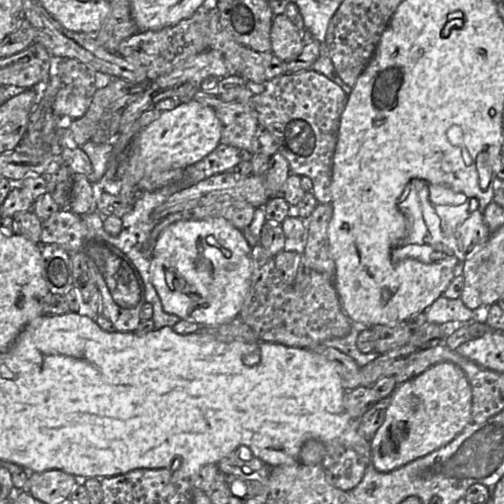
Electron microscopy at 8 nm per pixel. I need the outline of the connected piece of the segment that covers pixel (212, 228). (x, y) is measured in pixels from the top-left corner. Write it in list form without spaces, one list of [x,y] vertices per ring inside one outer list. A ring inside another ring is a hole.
[[[223,218],[175,222],[160,233],[151,250],[150,277],[163,310],[199,327],[225,324],[239,316],[249,292],[251,275],[251,248],[242,231]]]

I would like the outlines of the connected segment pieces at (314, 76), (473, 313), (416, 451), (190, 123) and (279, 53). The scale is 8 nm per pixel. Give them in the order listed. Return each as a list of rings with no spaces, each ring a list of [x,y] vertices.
[[[315,71],[284,74],[263,83],[247,82],[237,101],[247,107],[257,120],[278,140],[279,152],[289,164],[290,172],[307,176],[313,183],[311,192],[320,204],[331,203],[331,177],[333,156],[338,139],[341,114],[348,95],[336,83]]]
[[[443,295],[437,298],[424,312],[426,322],[443,324],[449,321],[468,321],[470,319],[486,323],[487,307],[471,310],[465,306],[461,298],[449,299]]]
[[[453,362],[435,364],[398,385],[385,413],[383,424],[370,440],[371,464],[381,473],[391,472],[415,459],[424,457],[451,442],[472,422],[472,390],[464,371]]]
[[[190,100],[162,112],[158,119],[142,129],[127,150],[128,168],[120,180],[120,197],[135,201],[137,183],[153,171],[185,169],[201,161],[221,143],[221,132],[216,110],[197,101]]]
[[[283,15],[274,16],[271,28],[272,53],[284,62],[295,60],[305,47],[304,32]]]

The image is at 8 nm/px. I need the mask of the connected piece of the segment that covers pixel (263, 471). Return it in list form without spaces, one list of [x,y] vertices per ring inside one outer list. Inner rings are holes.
[[[241,446],[234,453],[228,455],[217,463],[219,471],[228,476],[245,477],[246,472],[253,472],[257,475],[266,475],[268,478],[270,466],[260,459],[252,456],[248,448]]]

